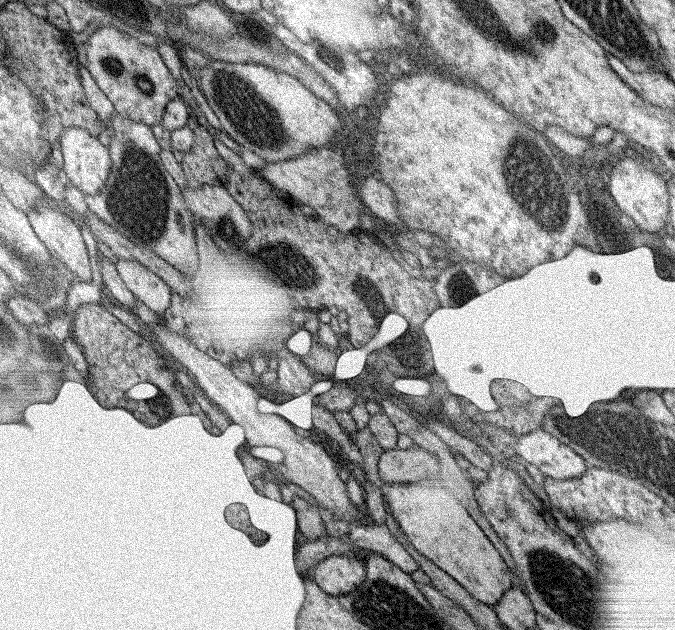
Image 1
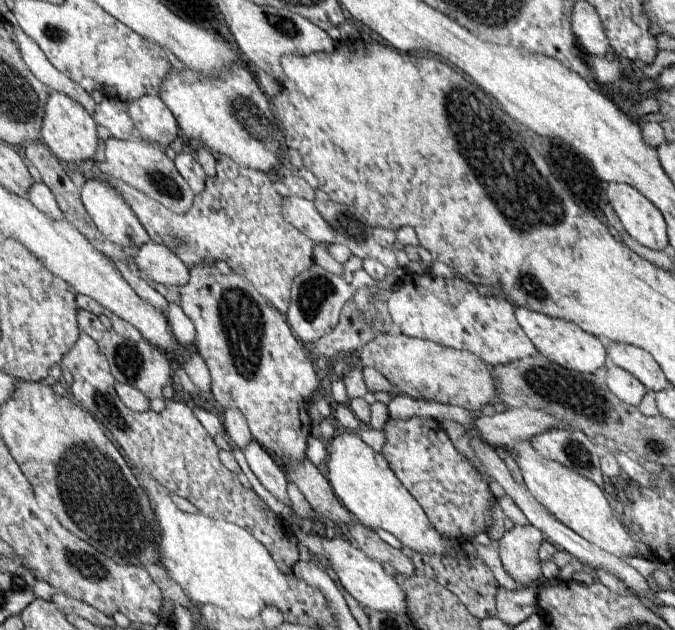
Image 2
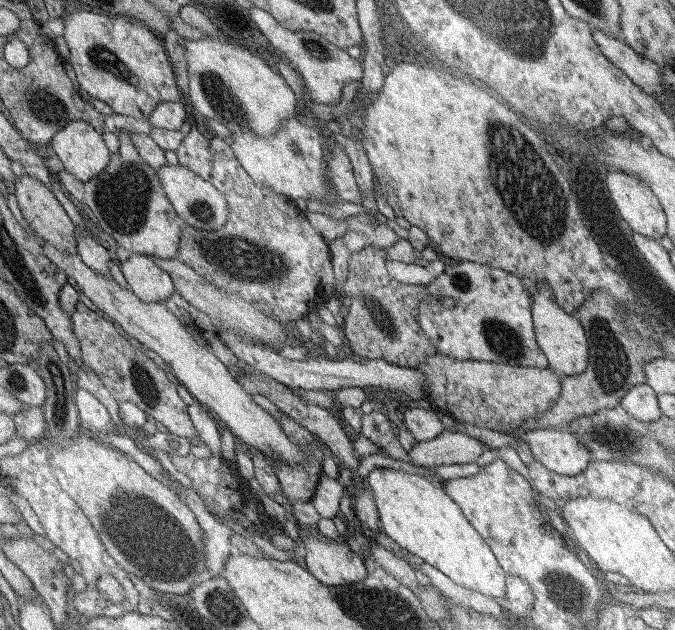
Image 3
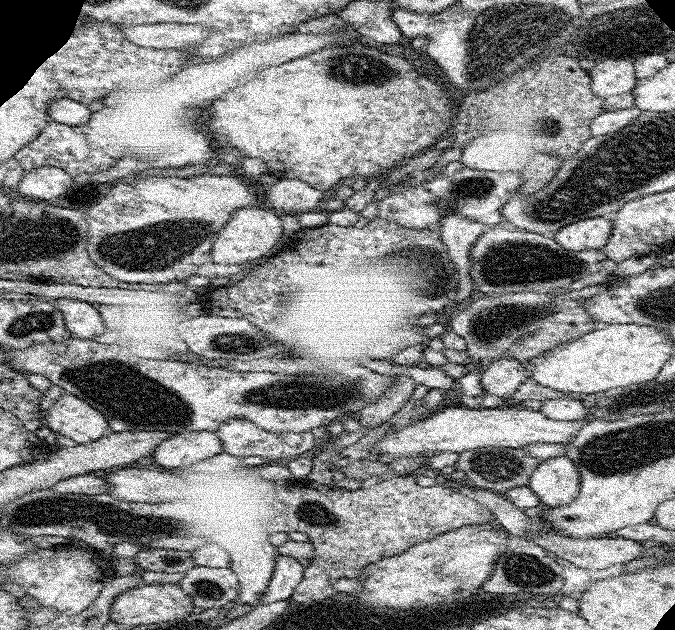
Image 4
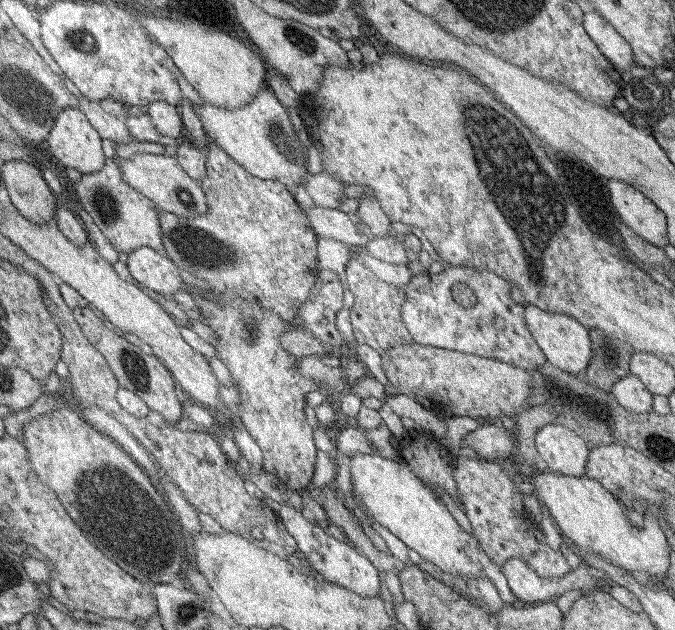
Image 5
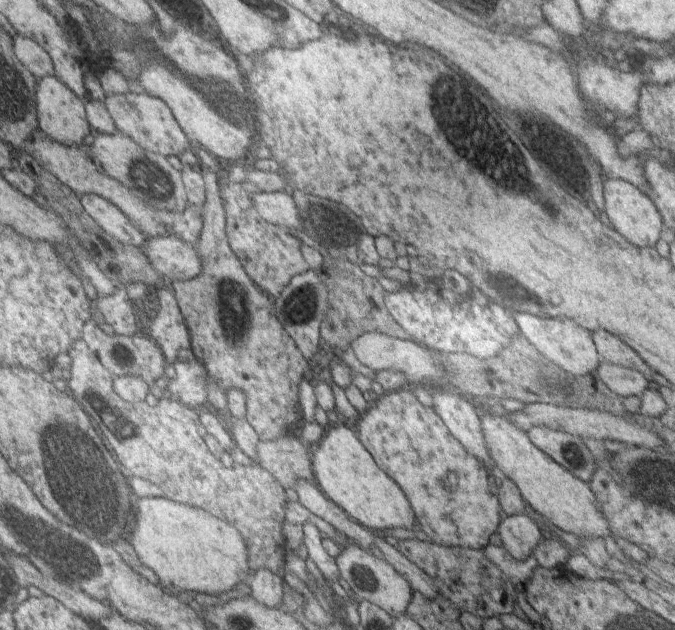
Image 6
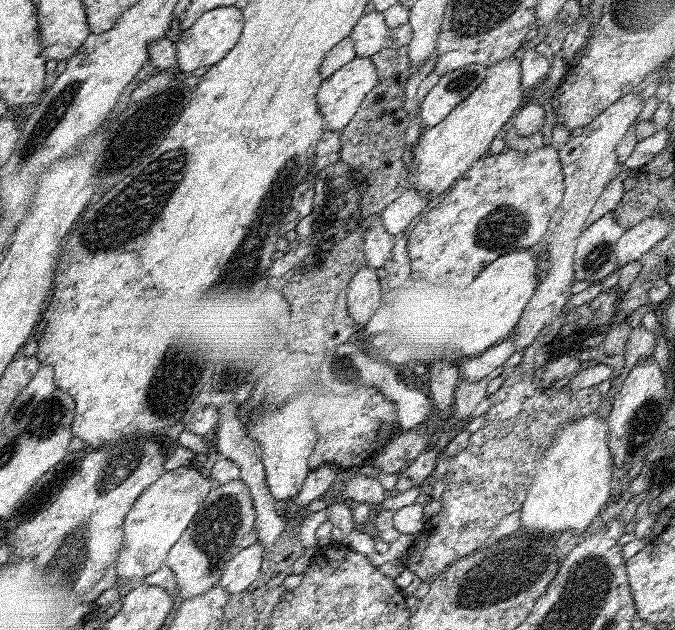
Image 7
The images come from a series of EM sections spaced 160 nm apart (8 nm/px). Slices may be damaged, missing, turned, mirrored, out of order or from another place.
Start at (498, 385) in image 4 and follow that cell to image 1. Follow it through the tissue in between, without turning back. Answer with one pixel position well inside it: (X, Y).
(415, 466)

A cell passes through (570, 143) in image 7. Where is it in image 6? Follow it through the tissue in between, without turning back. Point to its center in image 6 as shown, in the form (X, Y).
(464, 575)

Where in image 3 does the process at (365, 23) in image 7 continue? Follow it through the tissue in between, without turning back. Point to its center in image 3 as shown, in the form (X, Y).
(642, 402)

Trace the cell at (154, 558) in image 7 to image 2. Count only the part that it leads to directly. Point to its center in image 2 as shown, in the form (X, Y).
(152, 118)

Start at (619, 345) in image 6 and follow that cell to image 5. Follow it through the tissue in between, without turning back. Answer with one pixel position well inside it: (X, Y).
(661, 379)

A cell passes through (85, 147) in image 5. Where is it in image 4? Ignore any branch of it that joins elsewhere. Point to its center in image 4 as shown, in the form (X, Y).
(77, 418)

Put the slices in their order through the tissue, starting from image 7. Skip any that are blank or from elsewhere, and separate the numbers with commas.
7, 6, 2, 5, 3, 1, 4

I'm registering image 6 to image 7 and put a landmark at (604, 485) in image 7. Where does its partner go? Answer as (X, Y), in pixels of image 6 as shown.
(150, 569)

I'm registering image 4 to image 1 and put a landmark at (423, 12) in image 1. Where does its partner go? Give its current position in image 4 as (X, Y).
(153, 60)

